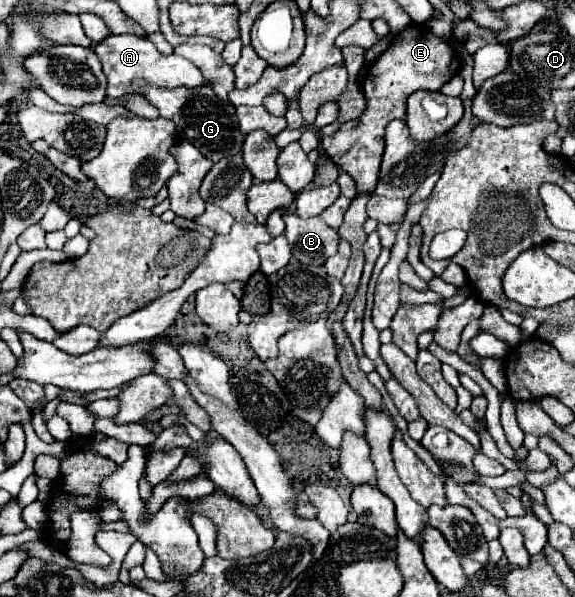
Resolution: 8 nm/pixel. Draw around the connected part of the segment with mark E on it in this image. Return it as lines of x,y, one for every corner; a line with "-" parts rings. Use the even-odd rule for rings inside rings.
407,26
387,48
387,52
383,52
367,70
365,74
365,82
363,82
363,94
367,98
367,110
361,118
351,120
347,124
343,124
339,128
337,134
333,136
325,136
323,138
323,148
327,152
327,156
337,162
337,166
341,170
345,170
357,184
357,192
373,192
377,186
377,178
379,178
379,166
381,166
381,158
383,158
383,148
385,148
385,128
391,120
395,118
403,118
405,116
405,106
407,106
407,98
417,92
417,90
439,90
447,80
451,80
457,72
461,70
461,60
455,54
455,50
439,36
435,36
429,26

